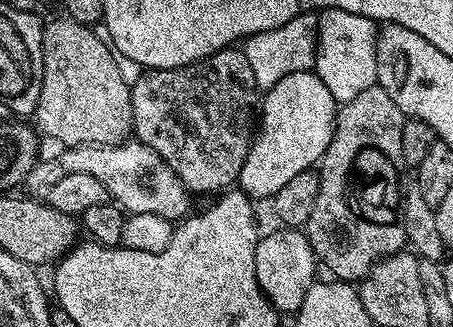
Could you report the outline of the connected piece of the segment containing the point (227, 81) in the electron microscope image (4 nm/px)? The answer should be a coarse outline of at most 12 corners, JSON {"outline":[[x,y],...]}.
{"outline":[[245,52],[148,69],[133,136],[191,194],[229,190],[256,133]]}

